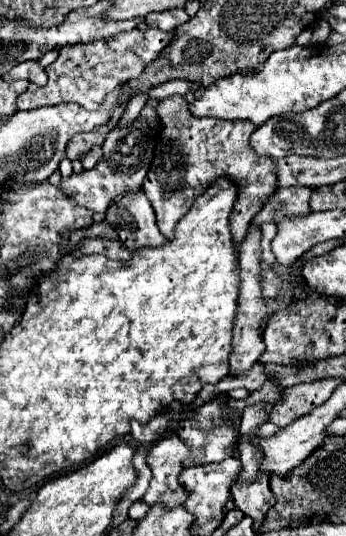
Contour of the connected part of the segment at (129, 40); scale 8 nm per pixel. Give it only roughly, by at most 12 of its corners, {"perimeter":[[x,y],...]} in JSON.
{"perimeter":[[133,29],[65,45],[45,87],[17,97],[23,111],[79,103],[139,77],[173,31]]}

